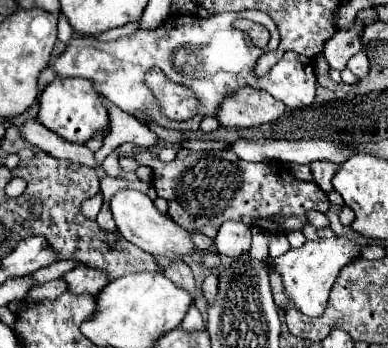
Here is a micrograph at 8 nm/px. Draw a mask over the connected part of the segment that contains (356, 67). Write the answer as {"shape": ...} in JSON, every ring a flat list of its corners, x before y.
{"shape":[[360,51,360,53,356,53,354,57,350,57,350,61,348,61,348,69,350,69,354,75,358,75,360,79,364,79,364,77,368,75,368,71,370,71,370,63,368,63,366,53]]}

